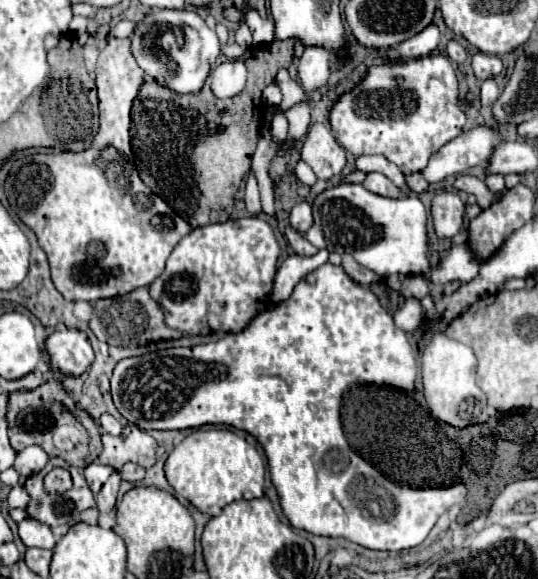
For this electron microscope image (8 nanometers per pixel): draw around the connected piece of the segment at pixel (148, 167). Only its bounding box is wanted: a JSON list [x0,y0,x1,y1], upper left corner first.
[129,38,295,228]

